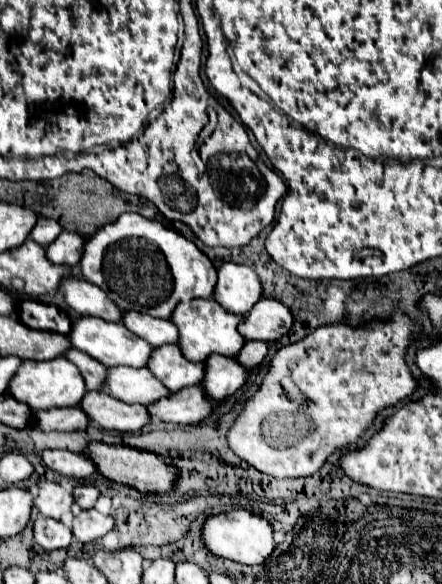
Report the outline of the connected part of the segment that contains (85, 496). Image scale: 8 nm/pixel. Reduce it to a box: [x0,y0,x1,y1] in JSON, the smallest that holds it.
[74,485,100,509]

